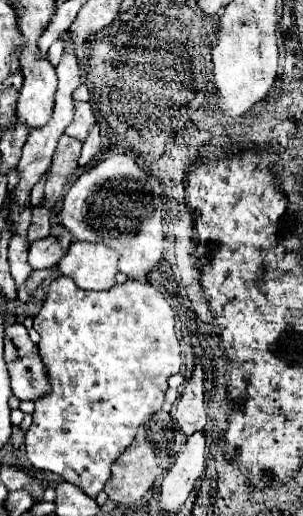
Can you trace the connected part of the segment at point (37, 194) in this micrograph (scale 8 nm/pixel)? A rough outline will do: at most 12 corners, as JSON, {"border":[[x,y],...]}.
{"border":[[49,173],[33,187],[31,205],[33,207],[43,203],[45,183]]}

